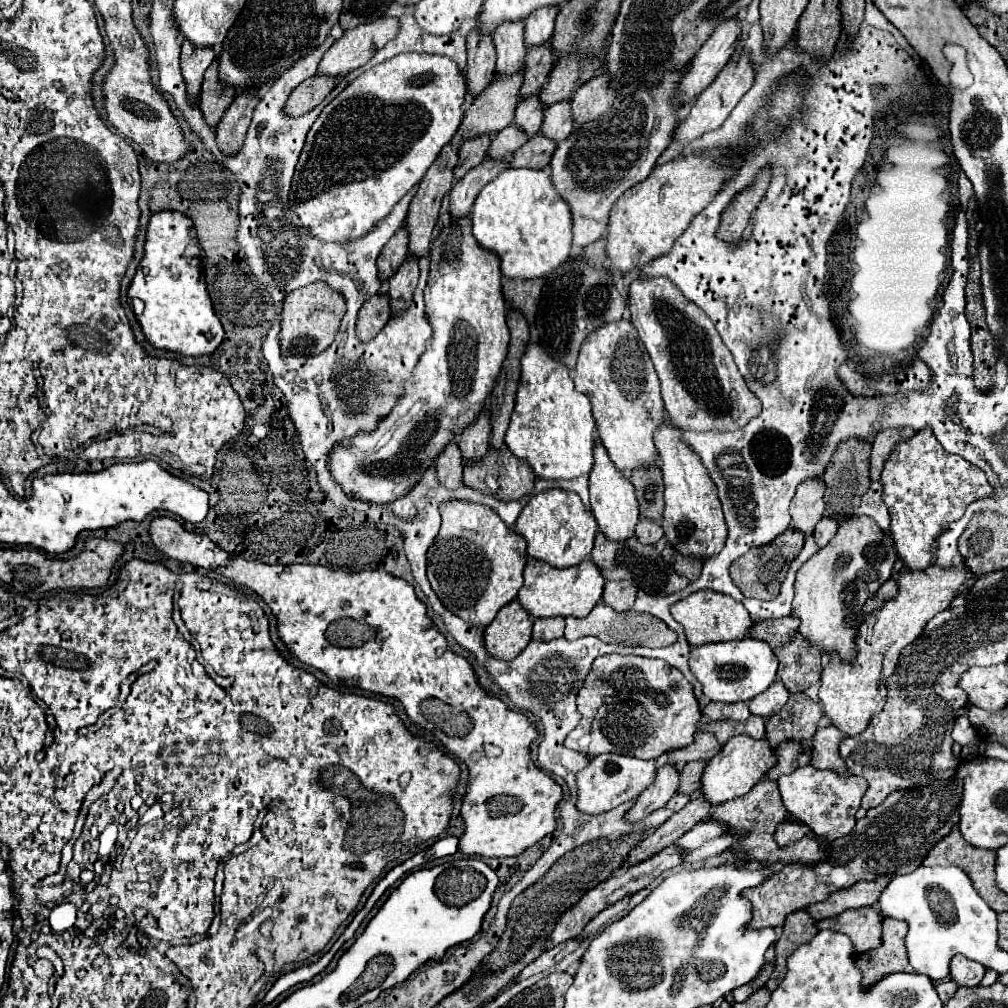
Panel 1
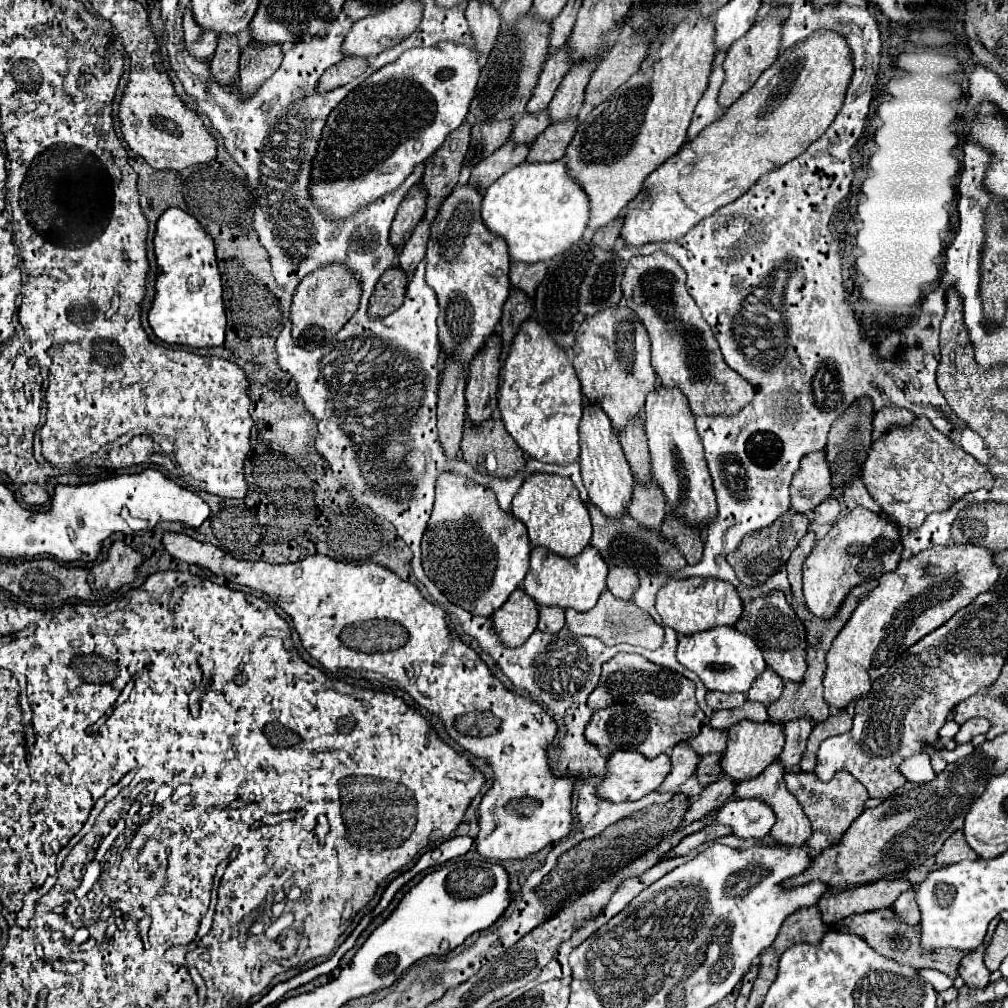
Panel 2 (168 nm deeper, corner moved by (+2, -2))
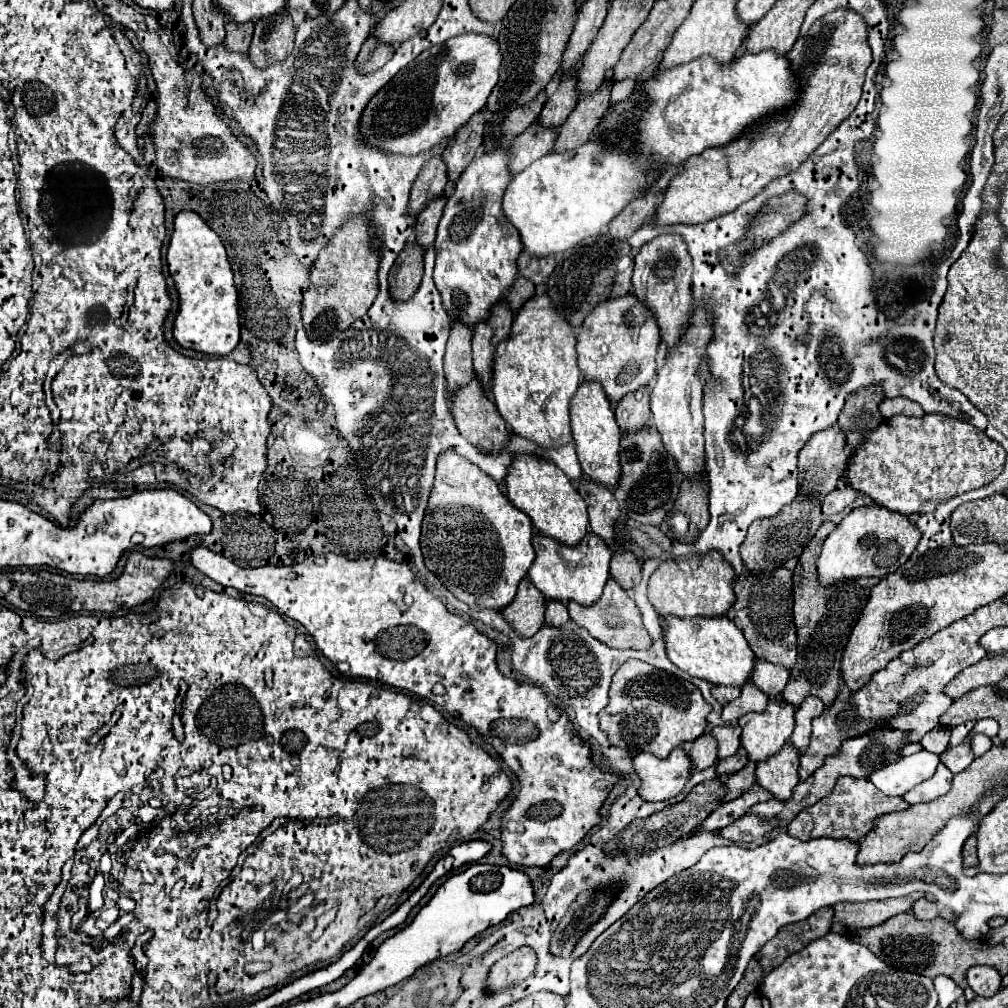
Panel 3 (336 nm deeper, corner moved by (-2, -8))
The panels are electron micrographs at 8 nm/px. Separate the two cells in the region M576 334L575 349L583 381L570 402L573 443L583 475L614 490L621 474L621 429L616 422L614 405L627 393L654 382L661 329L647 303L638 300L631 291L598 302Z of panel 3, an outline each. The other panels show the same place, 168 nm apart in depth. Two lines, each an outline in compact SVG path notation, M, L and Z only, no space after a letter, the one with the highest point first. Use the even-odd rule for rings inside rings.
M634 292L621 295L613 299L598 302L596 307L588 313L579 327L577 334L576 352L577 362L583 380L596 381L604 388L614 405L623 400L627 393L633 393L636 389L652 384L656 375L656 351L661 340L661 329L657 323L657 317L648 308L645 301L638 300Z
M586 380L580 383L570 402L570 420L573 443L583 475L587 475L592 482L601 483L601 486L614 490L621 474L619 459L621 429L616 422L615 406L608 400L600 383Z

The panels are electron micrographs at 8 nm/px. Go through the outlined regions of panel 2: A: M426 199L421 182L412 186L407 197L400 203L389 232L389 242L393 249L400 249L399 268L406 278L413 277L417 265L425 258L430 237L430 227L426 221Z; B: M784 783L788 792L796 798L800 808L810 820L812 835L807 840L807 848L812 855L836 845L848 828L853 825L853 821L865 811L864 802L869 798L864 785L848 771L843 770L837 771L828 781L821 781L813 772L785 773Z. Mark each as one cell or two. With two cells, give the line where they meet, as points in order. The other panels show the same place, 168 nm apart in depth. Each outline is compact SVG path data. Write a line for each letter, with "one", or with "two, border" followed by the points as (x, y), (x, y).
A: two, border (423, 217), (414, 226), (402, 248)
B: one

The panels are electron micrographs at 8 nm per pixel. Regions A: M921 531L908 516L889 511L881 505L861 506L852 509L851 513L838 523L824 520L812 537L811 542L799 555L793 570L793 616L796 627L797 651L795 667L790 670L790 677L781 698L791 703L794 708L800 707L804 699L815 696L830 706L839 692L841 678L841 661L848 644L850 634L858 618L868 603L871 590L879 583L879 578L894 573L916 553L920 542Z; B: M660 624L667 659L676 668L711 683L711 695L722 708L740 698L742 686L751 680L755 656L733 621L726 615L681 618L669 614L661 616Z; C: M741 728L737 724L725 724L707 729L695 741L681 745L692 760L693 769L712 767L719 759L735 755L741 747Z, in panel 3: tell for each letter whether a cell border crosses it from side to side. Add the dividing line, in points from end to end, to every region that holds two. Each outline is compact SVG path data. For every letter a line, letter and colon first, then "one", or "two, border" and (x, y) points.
A: two, border (837, 526), (823, 540), (816, 559), (819, 582), (830, 585), (849, 577), (878, 578)
B: two, border (711, 685), (734, 685), (740, 688)
C: two, border (710, 729), (717, 743), (718, 759)

